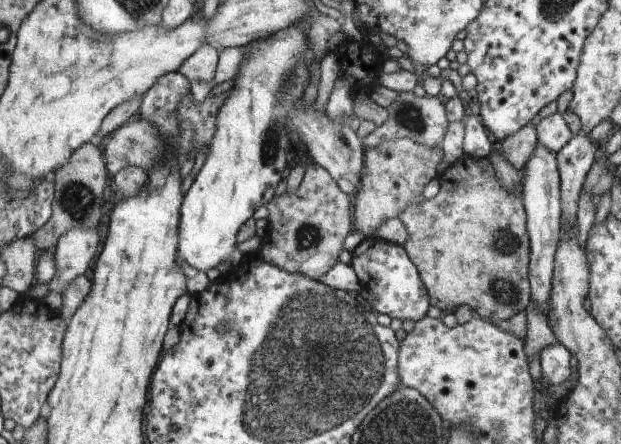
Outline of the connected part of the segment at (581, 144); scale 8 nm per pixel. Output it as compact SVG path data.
M588 132L574 134L556 153L556 166L560 176L560 218L566 228L575 224L577 200L584 177L599 153L594 140L588 140Z

